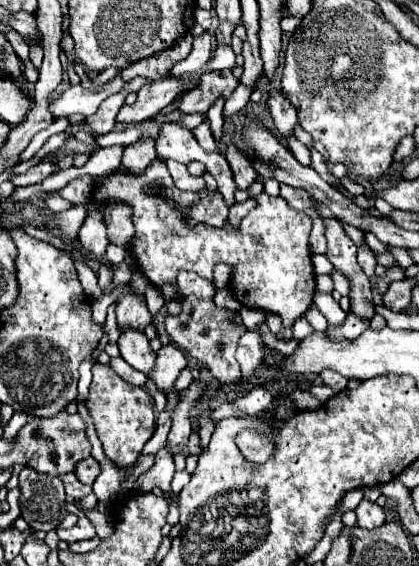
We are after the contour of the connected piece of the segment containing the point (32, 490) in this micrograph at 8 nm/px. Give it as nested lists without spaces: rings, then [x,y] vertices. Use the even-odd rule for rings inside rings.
[[[33,468],[19,472],[19,508],[25,522],[35,532],[55,530],[67,516],[63,482],[57,476],[37,474]]]

